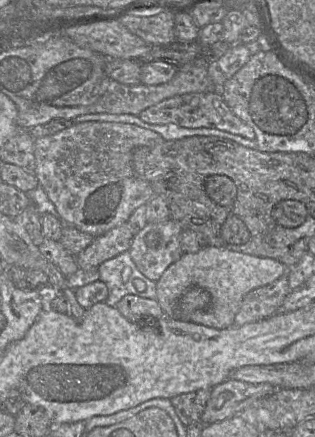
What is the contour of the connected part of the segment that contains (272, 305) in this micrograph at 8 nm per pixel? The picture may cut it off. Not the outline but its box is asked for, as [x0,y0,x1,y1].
[232,269,289,326]

